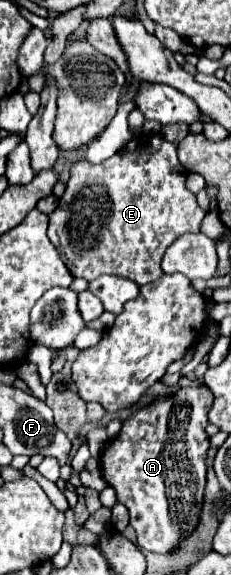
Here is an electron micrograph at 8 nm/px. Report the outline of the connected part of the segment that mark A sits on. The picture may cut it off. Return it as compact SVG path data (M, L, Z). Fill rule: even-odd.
M184 387L172 397L142 407L124 421L118 437L110 441L102 453L102 475L108 485L114 487L118 503L130 511L130 525L136 529L138 547L142 549L170 553L198 525L206 485L206 453L210 447L210 439L204 431L208 425L210 399L214 397L208 387Z

